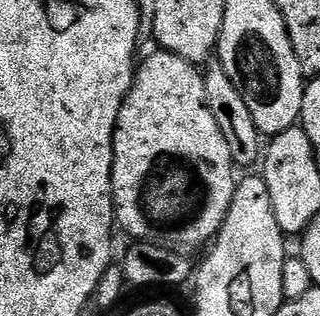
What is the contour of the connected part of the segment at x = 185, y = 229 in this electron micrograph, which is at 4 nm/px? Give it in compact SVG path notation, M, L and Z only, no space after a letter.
M153 50L153 53L145 61L136 65L133 74L133 85L129 87L129 93L125 95L125 101L121 103L117 128L113 132L113 173L111 174L113 218L118 229L121 228L137 242L156 242L162 248L170 250L186 250L185 248L204 249L216 237L223 224L230 200L233 197L235 183L235 165L231 158L231 150L227 146L227 138L215 126L215 118L211 118L211 110L207 110L207 102L203 94L203 75L194 65L188 64L183 58L164 50Z

